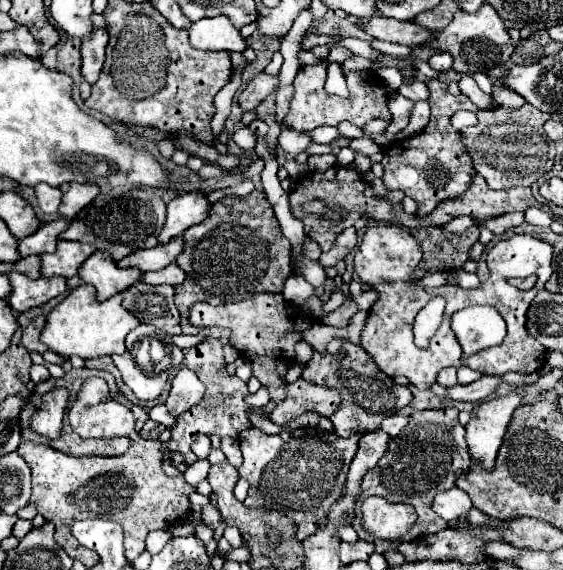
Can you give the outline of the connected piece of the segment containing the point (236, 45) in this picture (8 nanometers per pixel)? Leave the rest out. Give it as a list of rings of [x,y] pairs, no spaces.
[[[226,16],[200,18],[190,26],[190,44],[204,50],[226,50],[244,52],[246,40],[240,36]]]

